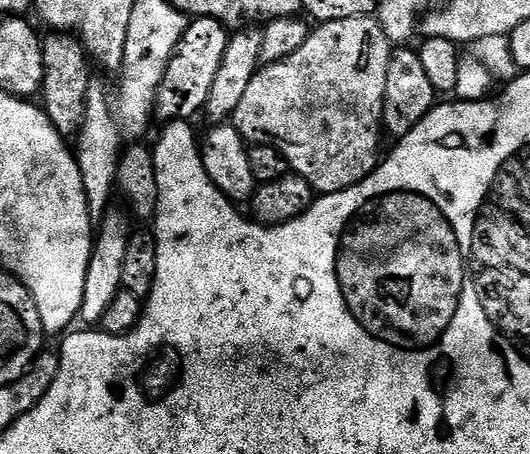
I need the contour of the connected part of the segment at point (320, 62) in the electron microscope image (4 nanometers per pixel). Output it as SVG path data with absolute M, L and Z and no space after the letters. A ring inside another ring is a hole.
M375 16L333 20L332 22L324 22L316 25L308 33L305 44L301 44L301 48L297 48L297 52L293 52L293 56L289 56L280 62L272 62L264 65L255 73L253 80L249 80L249 89L246 90L244 98L241 99L241 104L237 104L237 112L233 115L235 131L245 140L266 140L270 145L277 147L285 156L288 167L294 173L301 175L315 189L316 195L341 192L345 188L357 185L361 179L369 177L381 161L379 141L385 138L383 102L385 100L385 76L387 75L389 43L386 38L377 36L379 33L379 20Z

